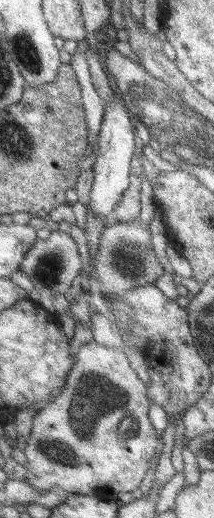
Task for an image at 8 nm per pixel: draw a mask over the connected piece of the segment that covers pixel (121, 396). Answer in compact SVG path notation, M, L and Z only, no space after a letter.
M96 340L85 343L77 354L77 365L73 367L70 376L68 377L67 385L57 395L56 399L49 405L46 406L41 412L35 415L35 420L32 428L30 438L27 439L27 447L25 449L28 464L26 466L25 480L33 482L33 486L41 492L45 490L51 490L51 488L63 488L70 494L83 494L88 496L101 497L117 497L121 492L132 492L139 487L139 483L143 481L145 477L145 471L149 469L149 461L151 457L154 457L153 451L157 447L157 431L151 425L149 421L150 406L152 405L151 399L147 399L147 387L145 383L137 377L137 373L129 367L127 363L127 357L119 351L119 349L113 349L113 347L105 347Z

